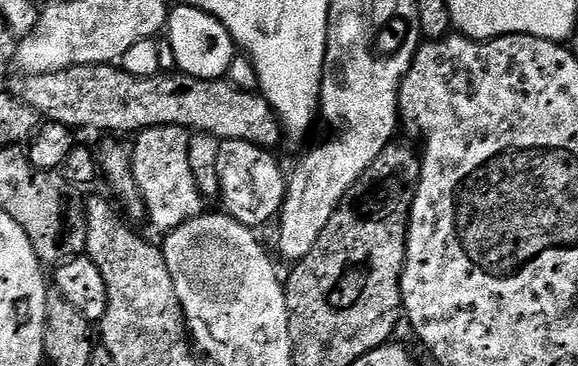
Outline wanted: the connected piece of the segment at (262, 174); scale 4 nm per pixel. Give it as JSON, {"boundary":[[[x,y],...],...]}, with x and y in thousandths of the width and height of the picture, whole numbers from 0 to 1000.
{"boundary":[[[382,383],[377,410],[377,497],[381,500],[379,544],[388,546],[393,587],[403,590],[415,612],[427,623],[450,628],[462,601],[476,604],[491,563],[495,522],[495,470],[484,462],[481,440],[471,429],[472,418],[460,404],[448,404],[445,393],[419,388],[417,383]]]}

